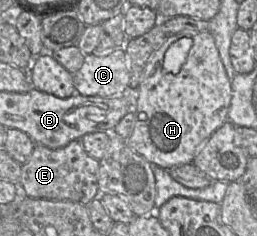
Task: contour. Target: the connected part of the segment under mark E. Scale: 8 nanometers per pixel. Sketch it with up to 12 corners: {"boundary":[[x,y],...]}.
{"boundary":[[80,140],[36,144],[21,165],[30,198],[87,206],[100,195],[99,161]]}

